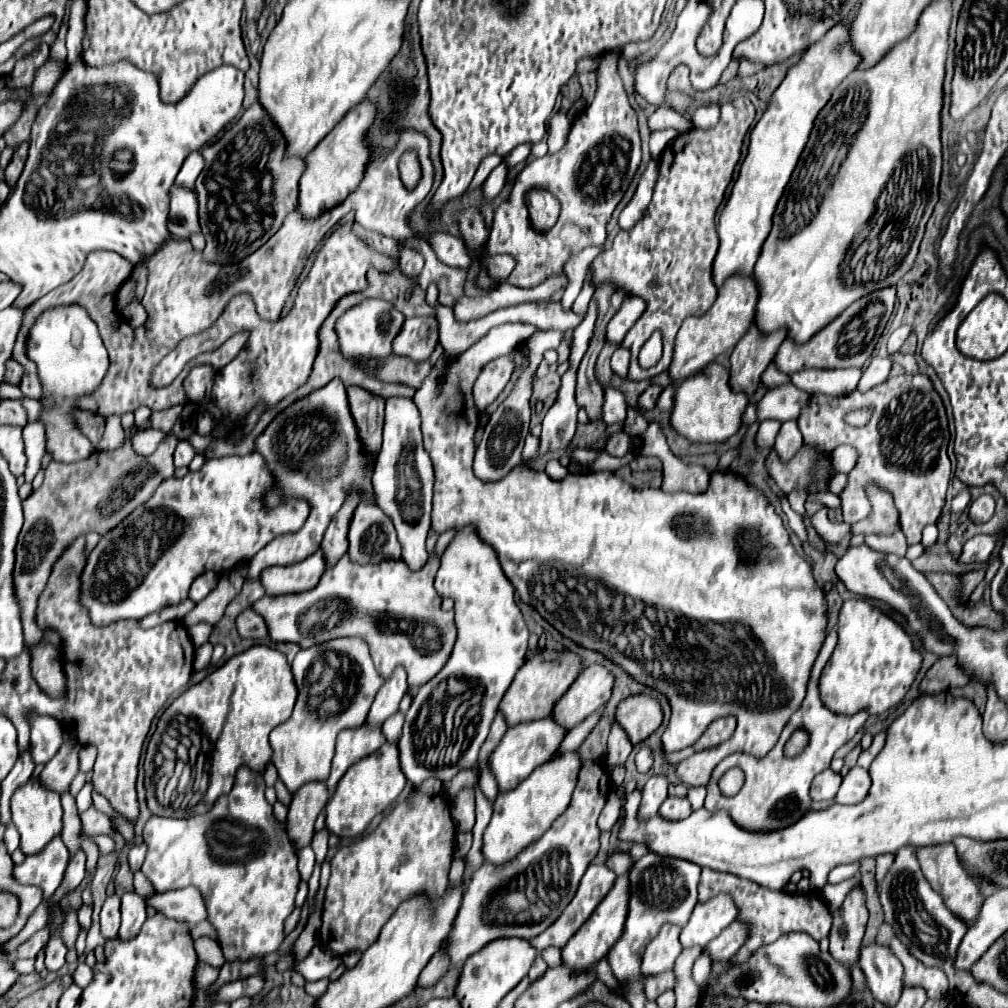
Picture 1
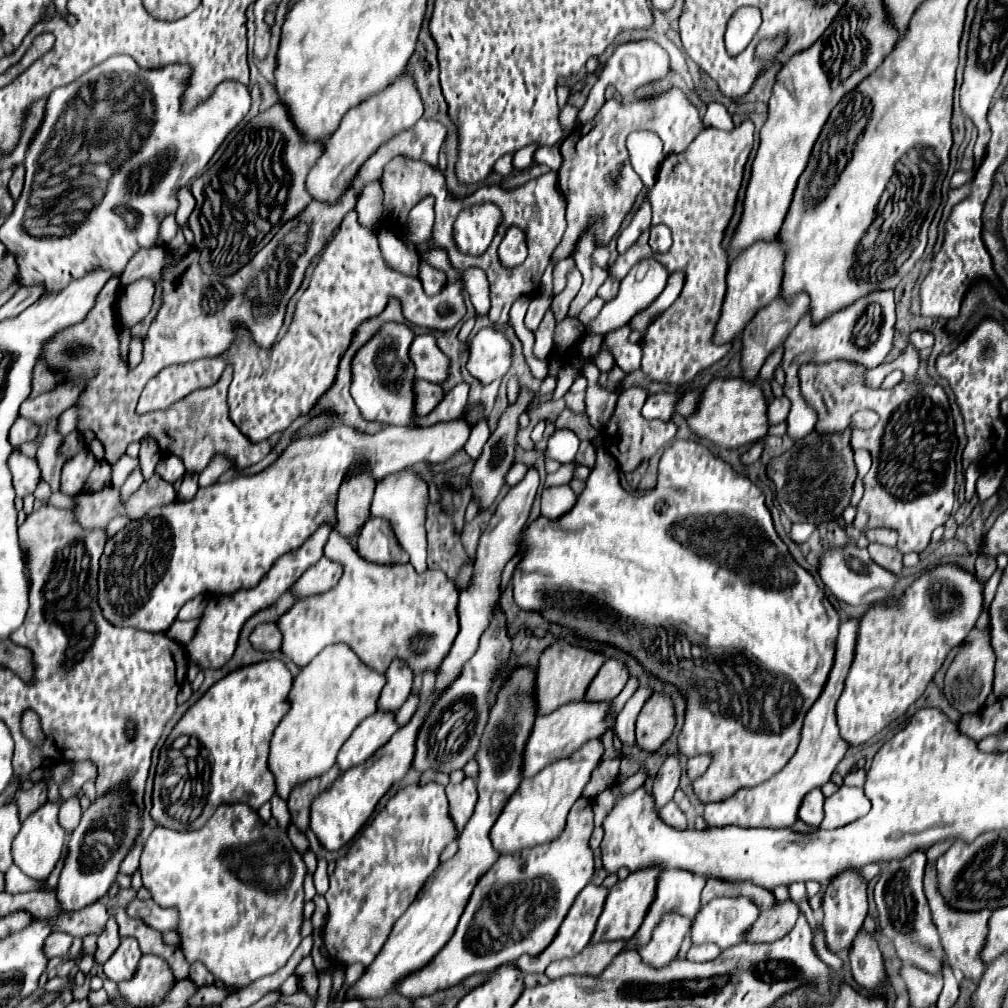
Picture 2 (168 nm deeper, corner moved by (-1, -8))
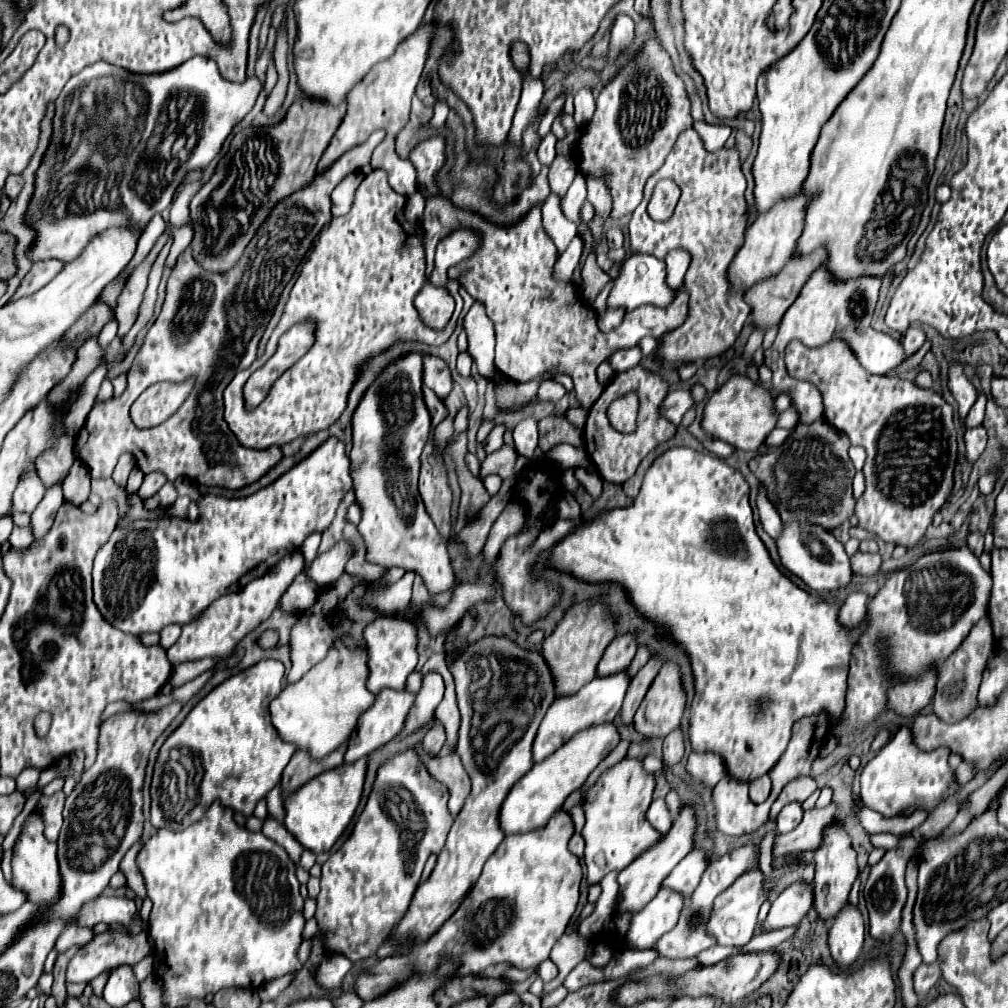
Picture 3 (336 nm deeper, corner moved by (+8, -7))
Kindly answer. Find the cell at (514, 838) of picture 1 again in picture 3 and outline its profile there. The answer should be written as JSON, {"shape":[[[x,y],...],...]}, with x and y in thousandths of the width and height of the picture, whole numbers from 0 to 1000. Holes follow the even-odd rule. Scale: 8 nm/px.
{"shape":[[[599,717],[593,721],[585,721],[581,725],[575,725],[563,737],[560,737],[554,745],[550,745],[550,749],[546,749],[538,757],[530,757],[530,761],[518,773],[512,775],[502,795],[498,797],[496,822],[500,824],[500,828],[516,828],[516,826],[526,826],[540,820],[546,814],[546,811],[560,799],[562,791],[567,785],[577,781],[577,777],[591,763],[591,759],[613,737],[615,737],[615,731],[611,721],[607,717]]]}

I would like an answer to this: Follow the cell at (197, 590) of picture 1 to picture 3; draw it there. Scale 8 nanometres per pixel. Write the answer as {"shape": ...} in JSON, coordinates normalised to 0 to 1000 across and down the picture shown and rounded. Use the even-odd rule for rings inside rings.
{"shape":[[[177,618],[165,620],[165,622],[159,626],[159,640],[161,640],[161,642],[169,642],[169,640],[177,634],[179,626],[181,626],[181,620],[177,622]]]}

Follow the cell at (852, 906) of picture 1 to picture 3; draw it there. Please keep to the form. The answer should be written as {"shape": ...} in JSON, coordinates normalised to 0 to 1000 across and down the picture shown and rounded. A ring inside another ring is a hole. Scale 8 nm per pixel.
{"shape":[[[827,818],[819,822],[817,832],[808,848],[810,856],[810,872],[808,872],[808,902],[813,912],[827,912],[839,898],[843,882],[851,870],[851,856],[849,856],[849,844],[845,842],[843,830],[837,826],[835,818]]]}

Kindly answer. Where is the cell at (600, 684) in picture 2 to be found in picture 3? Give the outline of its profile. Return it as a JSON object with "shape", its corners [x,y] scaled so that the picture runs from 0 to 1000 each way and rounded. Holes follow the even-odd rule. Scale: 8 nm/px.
{"shape":[[[625,630],[619,632],[611,632],[599,646],[591,670],[593,672],[603,672],[603,670],[611,670],[615,666],[621,666],[621,662],[625,660],[625,656],[631,650],[631,638]]]}

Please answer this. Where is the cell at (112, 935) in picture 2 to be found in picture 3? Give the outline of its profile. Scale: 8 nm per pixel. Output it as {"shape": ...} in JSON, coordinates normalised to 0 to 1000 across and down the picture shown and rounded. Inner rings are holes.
{"shape":[[[103,924],[99,928],[93,928],[91,934],[83,939],[77,941],[77,945],[71,949],[67,963],[65,963],[65,973],[75,973],[75,975],[87,975],[89,971],[97,969],[99,965],[115,959],[115,955],[129,955],[135,957],[137,953],[141,953],[143,949],[151,947],[153,943],[153,932],[147,926],[139,926],[139,928],[125,928],[119,924]]]}

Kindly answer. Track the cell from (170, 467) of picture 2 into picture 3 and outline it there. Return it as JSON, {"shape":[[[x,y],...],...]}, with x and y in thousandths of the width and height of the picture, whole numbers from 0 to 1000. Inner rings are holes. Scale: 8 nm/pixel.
{"shape":[[[153,467],[153,469],[147,469],[145,473],[143,473],[143,477],[141,477],[141,481],[139,481],[139,485],[137,485],[137,491],[141,493],[141,495],[145,495],[145,493],[149,493],[149,491],[153,491],[163,479],[165,479],[167,475],[165,475],[165,471],[161,469],[161,467]]]}

